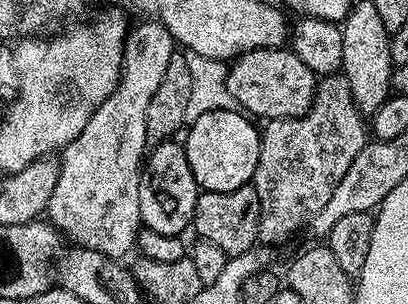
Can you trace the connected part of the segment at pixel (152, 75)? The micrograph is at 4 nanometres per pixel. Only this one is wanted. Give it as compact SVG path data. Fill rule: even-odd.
M152 19L142 20L142 25L137 25L128 30L125 39L125 55L121 62L121 78L117 80L117 86L111 96L93 112L91 119L87 123L87 127L83 127L83 131L70 145L65 146L59 153L59 164L57 166L57 177L53 180L53 190L49 192L49 203L47 206L47 217L51 224L56 227L66 238L69 237L74 246L90 249L91 251L101 252L107 257L114 259L125 259L130 252L134 252L137 243L137 234L142 228L141 212L139 211L139 183L141 182L141 170L143 162L147 156L147 142L145 139L145 112L151 103L151 95L155 95L155 91L159 91L159 83L163 83L163 74L167 71L167 63L171 63L175 52L175 42L173 36L167 31L167 27L163 27L160 21Z

